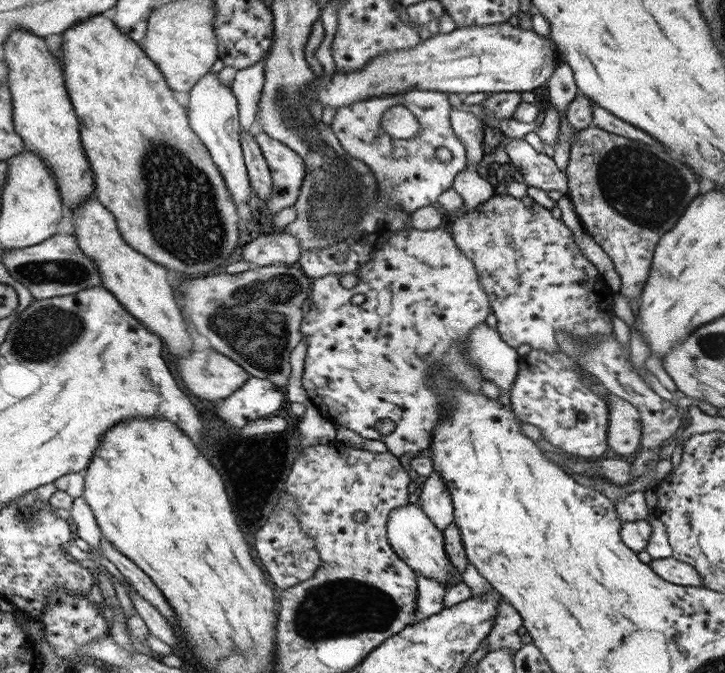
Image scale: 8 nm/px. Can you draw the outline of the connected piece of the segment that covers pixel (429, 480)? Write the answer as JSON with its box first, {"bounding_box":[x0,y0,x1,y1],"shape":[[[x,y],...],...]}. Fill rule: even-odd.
{"bounding_box":[412,471,453,532],"shape":[[[432,471],[427,478],[417,482],[412,498],[439,531],[442,532],[443,530],[446,530],[446,526],[452,522],[453,504],[451,504],[451,498],[449,498],[447,486],[443,484],[443,481],[441,481],[437,472]]]}

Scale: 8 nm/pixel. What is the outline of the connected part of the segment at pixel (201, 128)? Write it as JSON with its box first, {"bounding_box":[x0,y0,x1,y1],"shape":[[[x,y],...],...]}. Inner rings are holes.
{"bounding_box":[188,73,251,203],"shape":[[[205,73],[188,91],[189,128],[199,137],[215,167],[219,169],[233,203],[247,202],[251,196],[249,180],[239,142],[237,99],[229,85],[221,85],[215,73]]]}

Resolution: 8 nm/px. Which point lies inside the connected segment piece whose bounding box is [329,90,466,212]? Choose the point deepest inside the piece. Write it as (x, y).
(408, 174)

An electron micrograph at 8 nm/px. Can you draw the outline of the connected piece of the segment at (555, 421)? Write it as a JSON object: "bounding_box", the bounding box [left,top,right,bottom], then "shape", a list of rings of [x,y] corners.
{"bounding_box":[509,349,608,460],"shape":[[[559,349],[555,354],[547,354],[543,350],[530,350],[520,357],[517,374],[509,387],[510,408],[514,416],[522,423],[531,424],[541,431],[543,440],[550,445],[561,448],[565,454],[572,454],[578,460],[596,460],[607,452],[606,433],[608,426],[608,407],[595,392],[583,386],[583,376],[573,359]]]}

